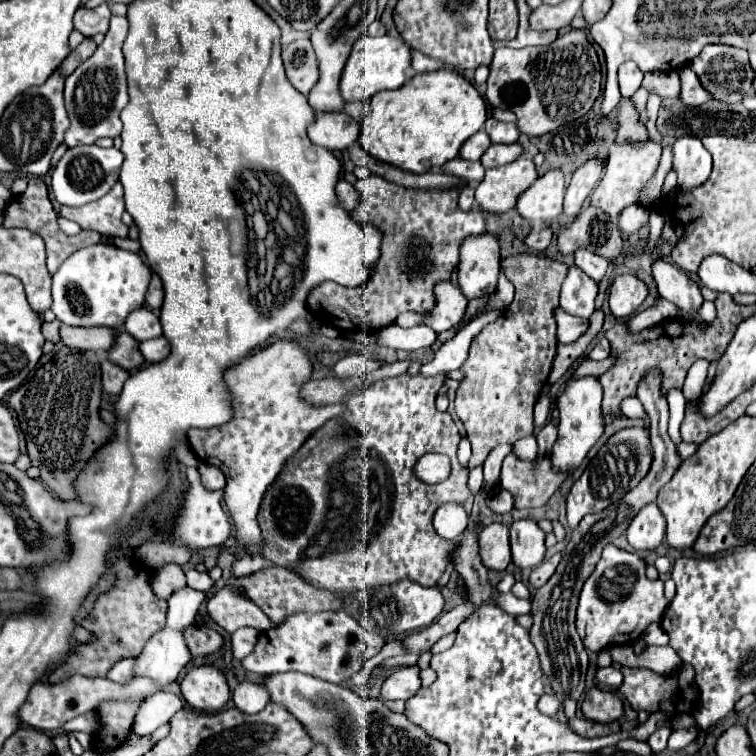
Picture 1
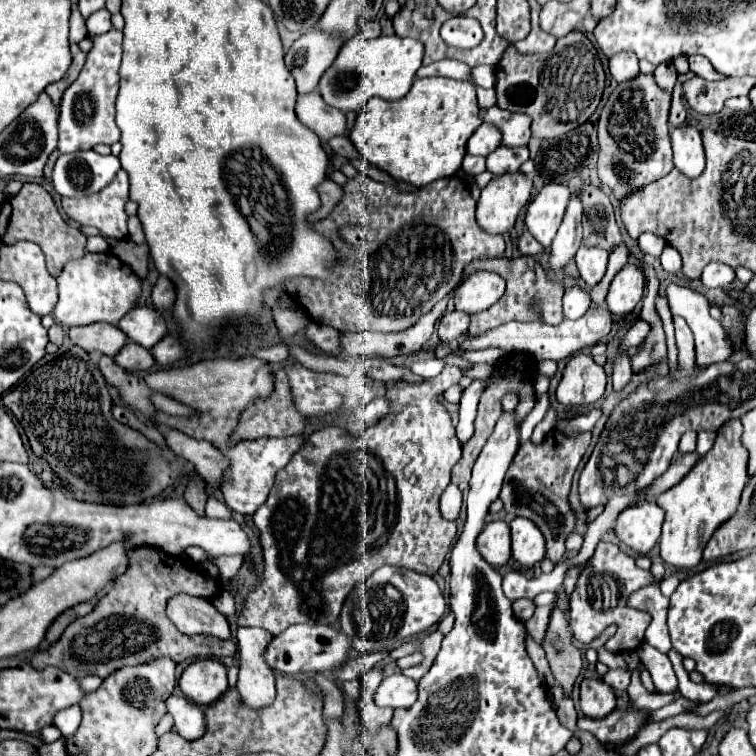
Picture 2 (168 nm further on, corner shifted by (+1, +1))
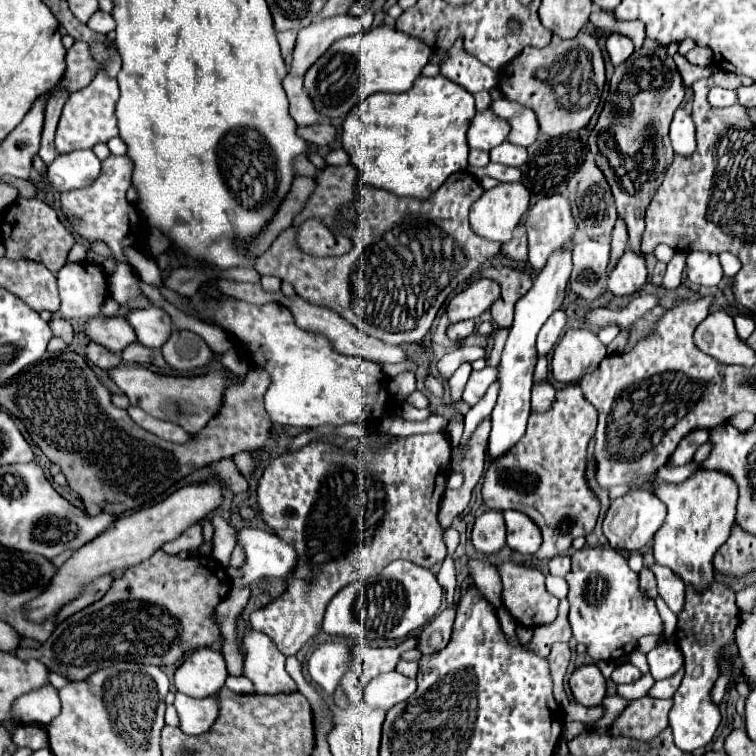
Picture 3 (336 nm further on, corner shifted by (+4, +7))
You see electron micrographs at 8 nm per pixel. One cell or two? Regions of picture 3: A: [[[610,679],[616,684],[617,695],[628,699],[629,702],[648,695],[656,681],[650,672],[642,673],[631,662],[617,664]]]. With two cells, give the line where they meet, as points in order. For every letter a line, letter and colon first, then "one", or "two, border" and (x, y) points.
A: two, border (643, 673), (632, 682), (616, 684)

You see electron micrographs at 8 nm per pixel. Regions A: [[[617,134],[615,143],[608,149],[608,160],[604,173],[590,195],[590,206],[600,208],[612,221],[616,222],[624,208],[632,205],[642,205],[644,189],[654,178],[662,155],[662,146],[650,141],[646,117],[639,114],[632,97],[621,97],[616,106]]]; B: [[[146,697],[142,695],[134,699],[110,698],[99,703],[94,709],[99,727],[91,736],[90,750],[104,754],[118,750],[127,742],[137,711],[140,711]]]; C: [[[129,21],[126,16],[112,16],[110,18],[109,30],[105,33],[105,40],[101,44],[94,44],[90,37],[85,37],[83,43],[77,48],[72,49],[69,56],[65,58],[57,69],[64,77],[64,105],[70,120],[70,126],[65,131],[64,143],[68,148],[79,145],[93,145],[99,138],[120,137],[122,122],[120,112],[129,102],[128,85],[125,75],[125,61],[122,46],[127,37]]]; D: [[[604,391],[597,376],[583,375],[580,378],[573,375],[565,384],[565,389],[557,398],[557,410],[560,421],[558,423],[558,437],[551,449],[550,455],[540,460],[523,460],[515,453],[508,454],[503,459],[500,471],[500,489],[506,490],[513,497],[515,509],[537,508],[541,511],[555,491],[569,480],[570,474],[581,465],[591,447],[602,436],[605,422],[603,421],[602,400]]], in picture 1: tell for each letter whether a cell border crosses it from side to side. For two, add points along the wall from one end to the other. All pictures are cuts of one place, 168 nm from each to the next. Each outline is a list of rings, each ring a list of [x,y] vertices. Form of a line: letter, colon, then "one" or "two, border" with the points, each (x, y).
A: two, border (649, 142), (642, 144), (633, 142), (626, 145), (615, 143)
B: one
C: two, border (97, 45), (90, 56), (64, 79)
D: two, border (550, 455), (554, 468), (570, 473)

